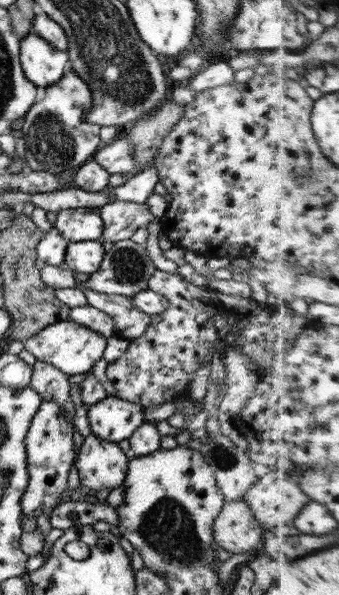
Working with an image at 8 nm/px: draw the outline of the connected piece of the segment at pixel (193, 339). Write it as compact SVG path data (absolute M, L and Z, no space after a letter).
M155 270L147 280L147 289L163 295L168 300L168 307L158 313L150 316L148 325L144 331L134 339L129 340L128 347L124 353L116 359L107 363L106 378L114 388L115 397L141 406L142 408L150 405L160 405L160 403L172 402L175 397L184 395L188 397L188 389L194 371L210 362L214 355L220 357L222 349L237 349L237 352L249 359L249 365L252 363L258 371L258 375L268 373L268 367L274 363L273 356L276 351L289 351L295 346L296 340L307 329L306 317L294 315L292 309L268 309L258 305L256 301L252 303L248 298L226 295L213 292L212 290L202 287L194 287L183 279L179 274L164 273Z

